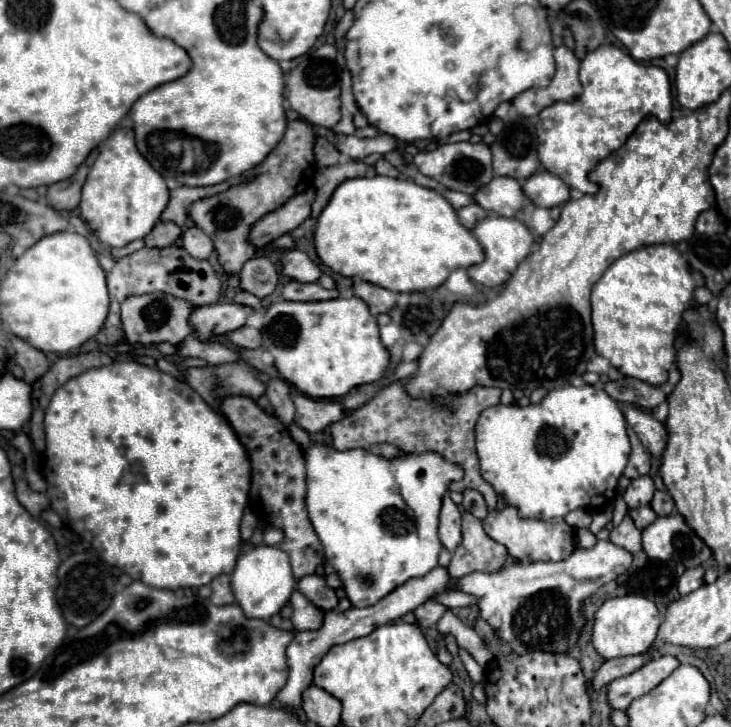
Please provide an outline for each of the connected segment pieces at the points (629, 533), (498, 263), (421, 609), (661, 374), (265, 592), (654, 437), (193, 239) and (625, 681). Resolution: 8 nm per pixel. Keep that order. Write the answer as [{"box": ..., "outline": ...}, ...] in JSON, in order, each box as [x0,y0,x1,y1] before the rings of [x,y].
[{"box":[610,516,642,552],"outline":[[[628,516],[622,520],[620,526],[612,528],[610,532],[610,542],[628,550],[628,552],[638,552],[642,550],[642,540],[640,540],[640,530],[632,524],[632,520],[628,520]]]},{"box":[468,216,534,286],"outline":[[[488,216],[484,220],[478,222],[478,226],[474,228],[474,234],[478,238],[478,242],[484,248],[484,262],[470,266],[468,274],[474,282],[482,284],[482,286],[500,286],[504,284],[512,272],[518,268],[518,264],[530,254],[530,248],[534,244],[534,238],[530,234],[530,230],[516,218],[502,218],[502,216]]]},{"box":[414,600,446,628],"outline":[[[428,600],[428,602],[420,604],[420,606],[414,610],[414,616],[416,616],[418,626],[422,626],[422,628],[432,628],[432,626],[436,626],[436,622],[442,618],[444,610],[446,610],[446,608],[444,608],[442,604],[438,604],[438,602],[434,602],[434,600]]]},{"box":[592,244,704,386],"outline":[[[672,244],[644,246],[618,258],[592,288],[592,326],[596,352],[624,376],[638,378],[652,386],[664,384],[668,380],[668,370],[676,362],[676,338],[680,334],[688,334],[682,314],[698,306],[694,300],[694,290],[704,284],[704,276],[694,270]]]},{"box":[232,544,296,620],"outline":[[[266,544],[256,546],[250,552],[242,554],[236,562],[232,574],[232,592],[248,618],[270,620],[288,604],[294,588],[296,588],[296,580],[292,576],[288,554],[276,546],[266,546]]]},{"box":[624,406,668,458],"outline":[[[626,406],[624,416],[626,416],[626,422],[638,434],[640,442],[646,446],[646,450],[654,458],[660,458],[662,452],[664,452],[664,448],[666,448],[666,440],[668,440],[666,426],[662,422],[658,422],[654,416],[650,416],[648,412],[638,410],[634,406]]]},{"box":[182,226,214,260],"outline":[[[196,226],[184,230],[184,234],[182,234],[182,248],[184,248],[190,256],[194,256],[194,258],[198,258],[198,260],[206,260],[206,258],[210,256],[210,252],[214,250],[210,236],[206,236],[206,234],[204,234],[200,228],[196,228]]]},{"box":[608,656,680,710],"outline":[[[660,656],[646,662],[636,672],[622,676],[608,684],[608,704],[614,710],[626,710],[636,698],[654,690],[664,678],[668,678],[680,662],[674,656]]]}]

